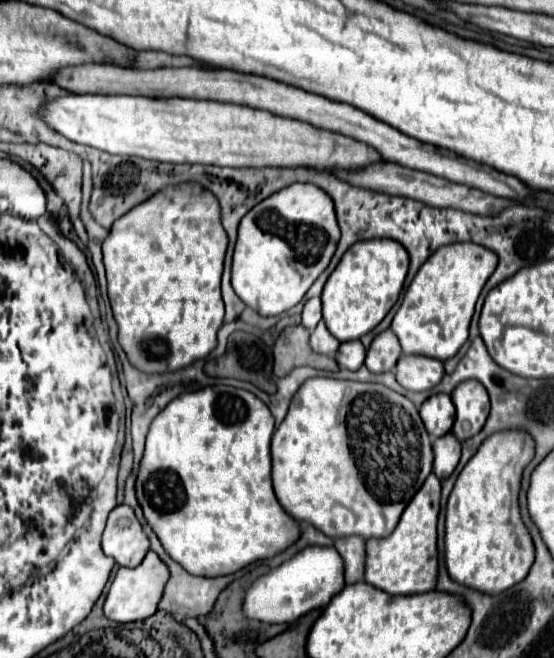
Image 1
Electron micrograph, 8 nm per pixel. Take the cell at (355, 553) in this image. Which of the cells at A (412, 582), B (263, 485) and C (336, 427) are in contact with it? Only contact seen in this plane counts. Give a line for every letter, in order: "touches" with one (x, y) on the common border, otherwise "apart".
A: touches (364, 560)
B: apart
C: touches (351, 535)

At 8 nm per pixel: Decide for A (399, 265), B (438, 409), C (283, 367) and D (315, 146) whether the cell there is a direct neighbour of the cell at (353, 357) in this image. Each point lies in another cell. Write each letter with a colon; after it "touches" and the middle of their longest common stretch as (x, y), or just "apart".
A: touches (350, 340)
B: apart
C: touches (336, 362)
D: apart

